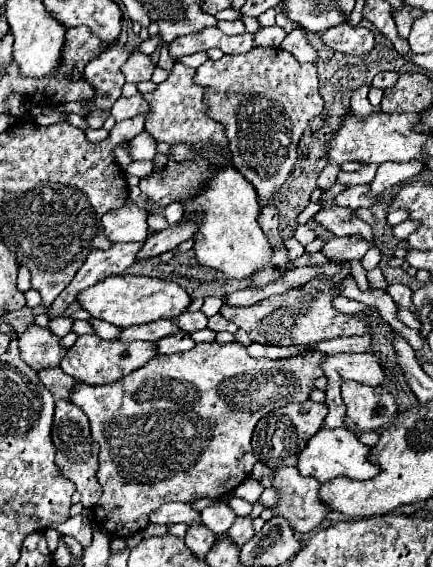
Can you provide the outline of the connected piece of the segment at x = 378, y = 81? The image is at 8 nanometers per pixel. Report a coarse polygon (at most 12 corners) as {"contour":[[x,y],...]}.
{"contour":[[383,71],[375,75],[373,87],[387,89],[395,85],[397,73]]}

